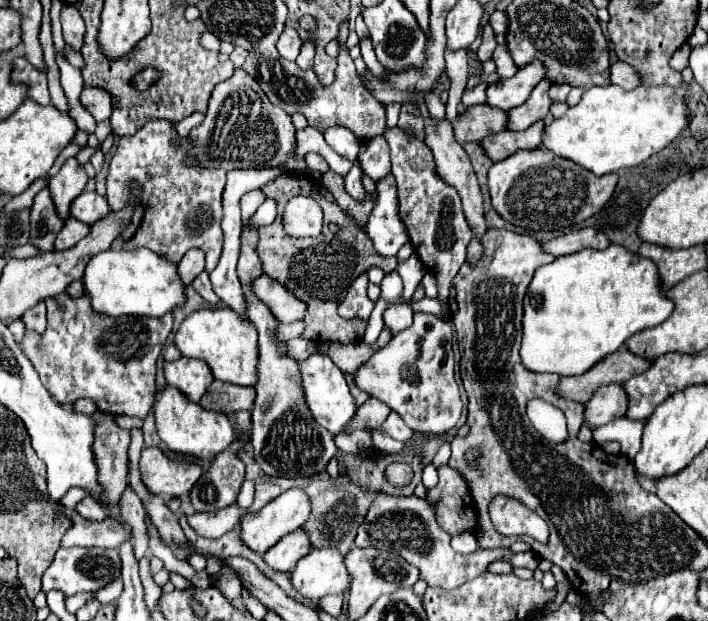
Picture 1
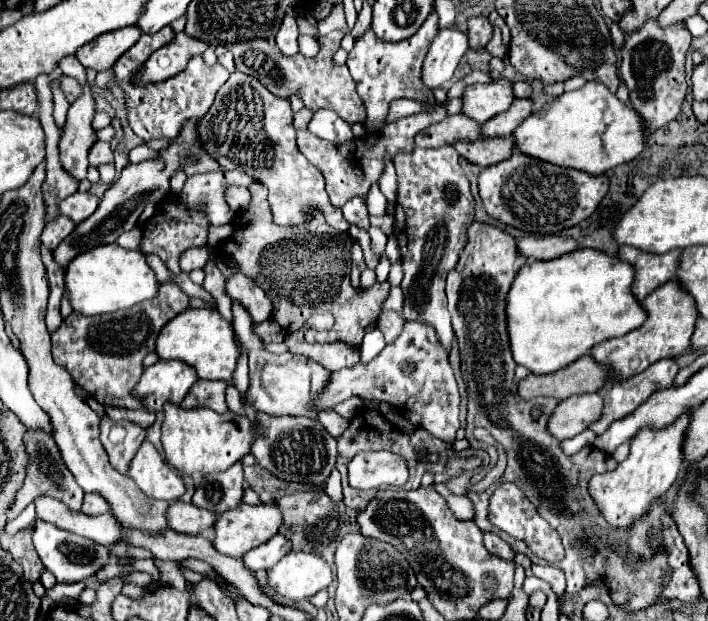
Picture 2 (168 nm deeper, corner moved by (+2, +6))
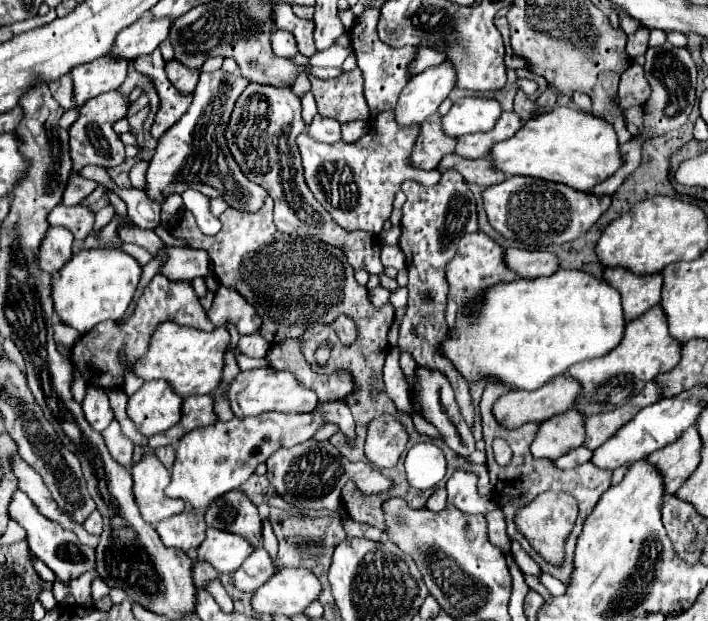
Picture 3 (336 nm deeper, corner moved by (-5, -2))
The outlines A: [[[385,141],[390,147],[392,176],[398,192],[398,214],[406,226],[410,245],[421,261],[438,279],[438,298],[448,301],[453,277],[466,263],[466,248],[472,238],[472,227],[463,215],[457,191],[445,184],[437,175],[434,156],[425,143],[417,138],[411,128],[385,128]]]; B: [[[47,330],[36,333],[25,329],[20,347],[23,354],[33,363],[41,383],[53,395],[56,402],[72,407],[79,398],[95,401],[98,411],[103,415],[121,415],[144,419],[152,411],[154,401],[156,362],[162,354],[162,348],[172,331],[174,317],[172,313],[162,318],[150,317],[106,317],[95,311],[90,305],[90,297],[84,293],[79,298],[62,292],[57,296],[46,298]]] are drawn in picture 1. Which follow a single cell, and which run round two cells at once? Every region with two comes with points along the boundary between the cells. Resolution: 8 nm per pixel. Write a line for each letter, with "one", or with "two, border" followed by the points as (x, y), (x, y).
A: one
B: one

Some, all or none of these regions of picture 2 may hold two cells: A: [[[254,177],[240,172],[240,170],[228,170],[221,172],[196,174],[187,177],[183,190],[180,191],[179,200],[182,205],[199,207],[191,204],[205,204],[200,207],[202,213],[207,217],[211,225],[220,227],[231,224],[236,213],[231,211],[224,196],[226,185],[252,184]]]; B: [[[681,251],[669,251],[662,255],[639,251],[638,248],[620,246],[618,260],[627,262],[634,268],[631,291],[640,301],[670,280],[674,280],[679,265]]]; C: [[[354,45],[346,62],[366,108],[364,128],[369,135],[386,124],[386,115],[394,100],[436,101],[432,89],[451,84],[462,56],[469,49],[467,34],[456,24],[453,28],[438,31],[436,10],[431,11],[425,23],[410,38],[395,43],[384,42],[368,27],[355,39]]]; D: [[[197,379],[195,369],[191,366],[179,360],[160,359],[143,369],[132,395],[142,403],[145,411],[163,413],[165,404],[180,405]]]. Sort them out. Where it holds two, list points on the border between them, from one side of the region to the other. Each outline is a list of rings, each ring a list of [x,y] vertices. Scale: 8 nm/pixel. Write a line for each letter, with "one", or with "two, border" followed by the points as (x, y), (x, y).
A: one
B: one
C: two, border (438, 31), (430, 41), (424, 55), (419, 76), (422, 83), (431, 90)
D: one

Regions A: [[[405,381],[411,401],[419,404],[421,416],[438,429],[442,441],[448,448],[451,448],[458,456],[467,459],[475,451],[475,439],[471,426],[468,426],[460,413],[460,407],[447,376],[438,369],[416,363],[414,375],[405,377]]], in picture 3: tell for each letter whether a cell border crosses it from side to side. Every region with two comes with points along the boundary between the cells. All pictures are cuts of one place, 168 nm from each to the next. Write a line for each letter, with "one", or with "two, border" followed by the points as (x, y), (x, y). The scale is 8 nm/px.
A: one

